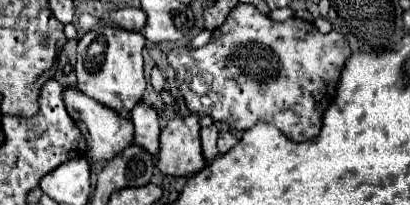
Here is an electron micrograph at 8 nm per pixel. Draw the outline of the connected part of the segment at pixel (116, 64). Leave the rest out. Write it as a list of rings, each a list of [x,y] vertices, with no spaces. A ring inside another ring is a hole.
[[[107,24],[93,28],[77,44],[77,66],[75,66],[77,88],[83,94],[95,98],[97,102],[113,108],[115,112],[131,110],[141,100],[141,94],[143,94],[145,84],[147,84],[145,78],[143,78],[143,46],[145,46],[145,38],[139,32],[127,32],[123,28],[107,26]]]

